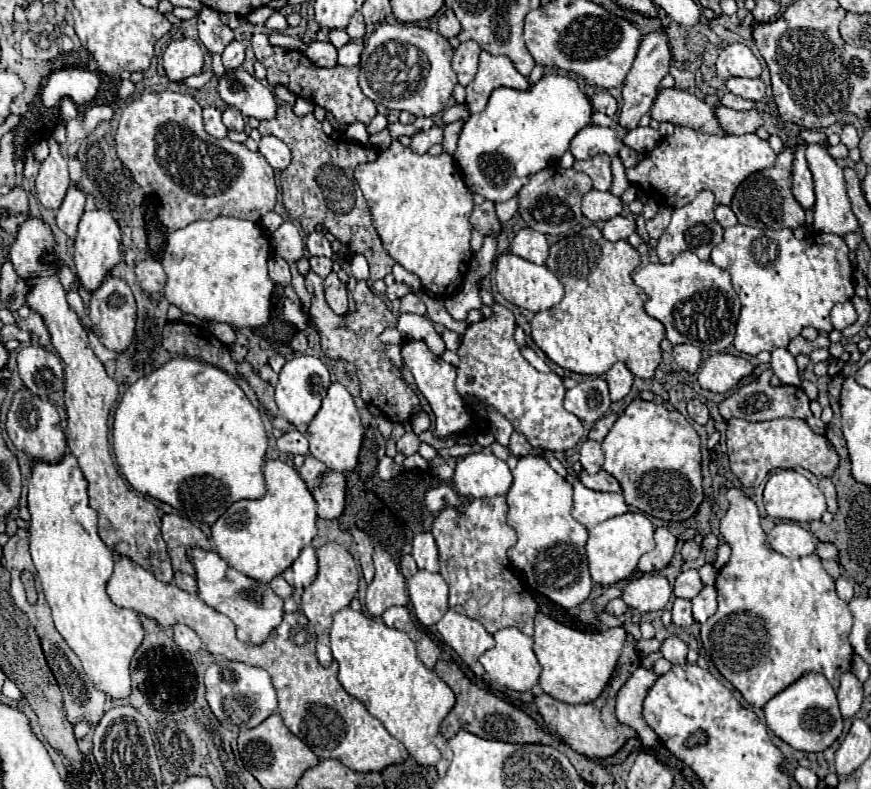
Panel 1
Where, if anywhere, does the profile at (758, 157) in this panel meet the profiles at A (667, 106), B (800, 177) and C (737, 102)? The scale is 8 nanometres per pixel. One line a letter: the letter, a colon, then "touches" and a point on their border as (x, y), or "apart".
A: touches (699, 130)
B: apart
C: apart

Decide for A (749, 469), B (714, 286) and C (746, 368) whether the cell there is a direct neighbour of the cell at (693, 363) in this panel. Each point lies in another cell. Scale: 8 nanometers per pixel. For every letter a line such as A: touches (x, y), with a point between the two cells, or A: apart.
A: apart
B: touches (694, 345)
C: touches (701, 363)

